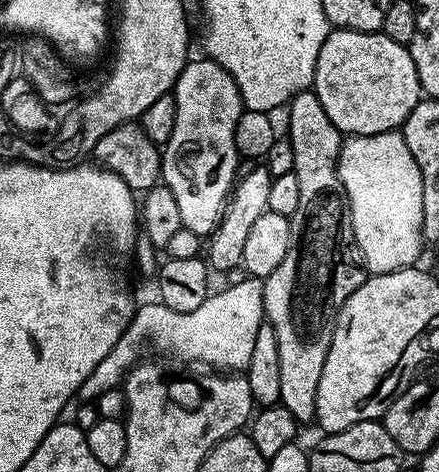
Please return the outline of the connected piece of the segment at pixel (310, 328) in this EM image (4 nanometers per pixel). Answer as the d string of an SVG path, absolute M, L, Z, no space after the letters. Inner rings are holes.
M313 92L297 94L298 99L298 150L294 153L292 173L300 180L300 208L296 208L290 219L292 240L284 264L272 272L263 284L263 308L265 321L276 332L276 344L280 344L280 405L288 408L299 424L315 421L316 394L320 384L320 374L324 372L324 360L328 360L328 348L332 344L334 322L340 308L360 284L368 277L366 263L354 235L354 225L350 215L350 201L346 189L338 175L339 155L342 153L344 135L328 120L324 104Z

